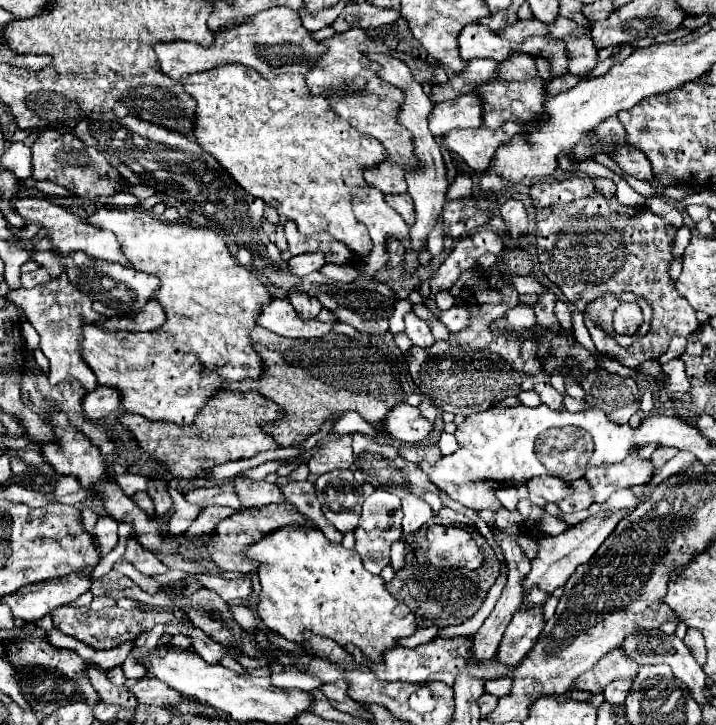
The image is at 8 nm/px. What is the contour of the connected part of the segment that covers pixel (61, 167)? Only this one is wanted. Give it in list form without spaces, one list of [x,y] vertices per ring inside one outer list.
[[[55,128],[37,130],[37,140],[31,146],[33,150],[33,180],[49,180],[61,184],[79,196],[93,200],[97,196],[111,196],[119,192],[121,176],[109,166],[97,150],[89,150],[75,134],[61,134]]]

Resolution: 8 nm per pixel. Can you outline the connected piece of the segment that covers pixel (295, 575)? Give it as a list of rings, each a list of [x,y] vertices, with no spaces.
[[[285,526],[273,534],[267,534],[259,542],[251,544],[245,554],[261,566],[259,582],[261,582],[261,598],[257,604],[257,614],[261,622],[273,630],[285,636],[287,640],[295,644],[305,644],[305,630],[311,634],[319,634],[325,638],[333,638],[339,646],[355,644],[363,650],[363,654],[373,660],[381,662],[383,652],[389,648],[399,646],[401,638],[413,636],[419,628],[415,622],[415,614],[399,600],[395,600],[387,588],[385,580],[381,576],[373,576],[365,570],[359,554],[355,550],[347,550],[341,544],[329,542],[321,530],[315,528],[299,528],[299,526]]]

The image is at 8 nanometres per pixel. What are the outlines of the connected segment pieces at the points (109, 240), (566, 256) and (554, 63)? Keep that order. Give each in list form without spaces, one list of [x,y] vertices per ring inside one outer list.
[[[19,198],[19,200],[15,200],[15,210],[27,222],[41,222],[43,228],[47,228],[47,238],[51,240],[57,254],[61,254],[61,256],[69,256],[71,252],[83,250],[91,258],[101,258],[101,260],[107,260],[107,262],[119,262],[123,266],[131,266],[129,260],[125,258],[125,254],[119,250],[119,242],[117,242],[115,234],[111,234],[109,230],[99,230],[97,226],[87,226],[87,222],[83,218],[79,218],[77,214],[73,214],[73,212],[69,212],[69,210],[49,202],[49,200]]]
[[[593,192],[585,200],[581,198],[535,210],[535,228],[539,268],[543,268],[543,274],[575,308],[585,310],[591,300],[607,292],[635,292],[649,298],[649,304],[653,306],[653,332],[649,332],[645,342],[651,342],[621,348],[617,360],[623,366],[637,368],[645,360],[657,360],[669,348],[671,338],[687,338],[695,328],[699,328],[695,310],[675,290],[675,282],[669,276],[669,266],[675,262],[671,246],[677,226],[667,224],[649,208],[623,206],[617,198],[609,200],[599,192]]]
[[[545,36],[533,38],[533,46],[531,46],[531,54],[533,56],[541,56],[549,62],[551,72],[555,76],[565,76],[569,72],[569,58],[565,52],[565,42],[563,40],[551,40]]]

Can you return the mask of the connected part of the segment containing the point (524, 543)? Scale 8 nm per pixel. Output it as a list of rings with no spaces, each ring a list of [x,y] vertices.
[[[523,534],[523,538],[519,538],[519,546],[521,546],[521,550],[523,550],[523,552],[527,552],[529,560],[531,560],[531,558],[535,558],[535,554],[537,554],[537,540],[535,540],[535,538],[531,538],[531,536]]]

